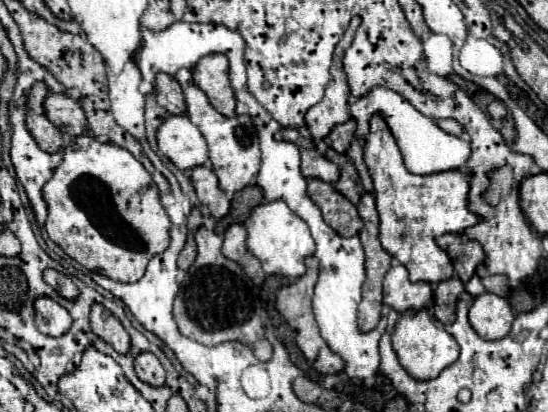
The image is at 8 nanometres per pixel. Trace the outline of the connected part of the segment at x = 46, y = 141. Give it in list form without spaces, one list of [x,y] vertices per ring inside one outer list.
[[[39,81],[33,85],[29,93],[29,109],[27,109],[27,129],[33,133],[35,141],[45,149],[47,153],[57,153],[63,145],[63,133],[47,119],[43,101],[49,93],[47,83]]]

